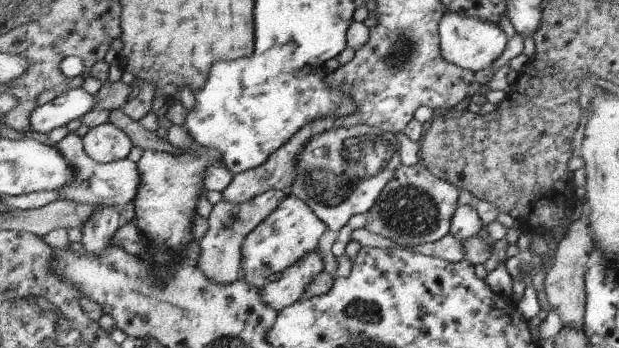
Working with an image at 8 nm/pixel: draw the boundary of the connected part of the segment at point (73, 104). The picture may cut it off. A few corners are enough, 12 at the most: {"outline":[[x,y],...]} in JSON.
{"outline":[[82,87],[60,92],[29,117],[31,131],[48,135],[94,109]]}

